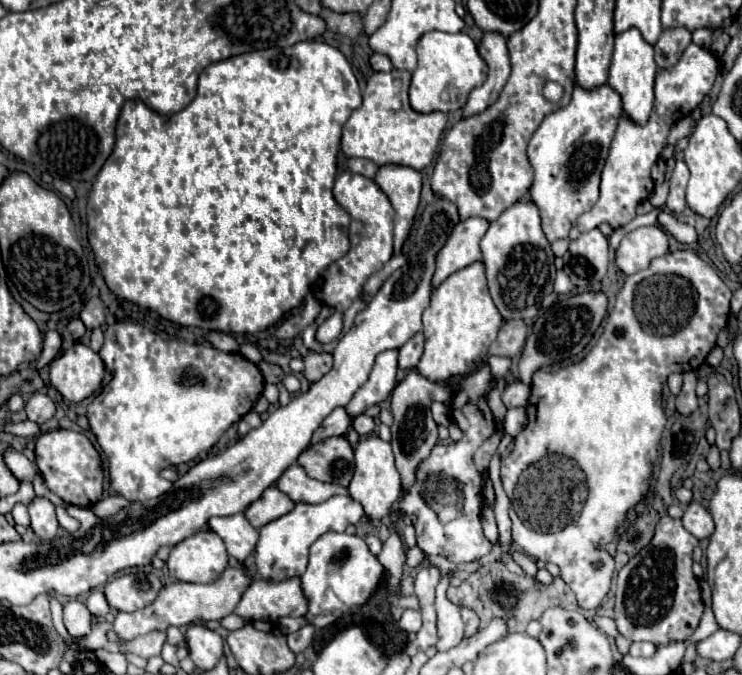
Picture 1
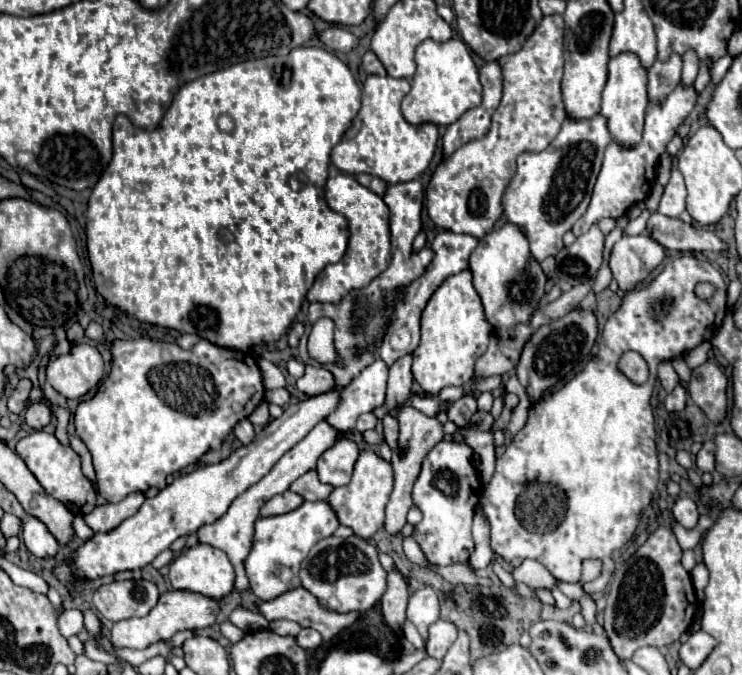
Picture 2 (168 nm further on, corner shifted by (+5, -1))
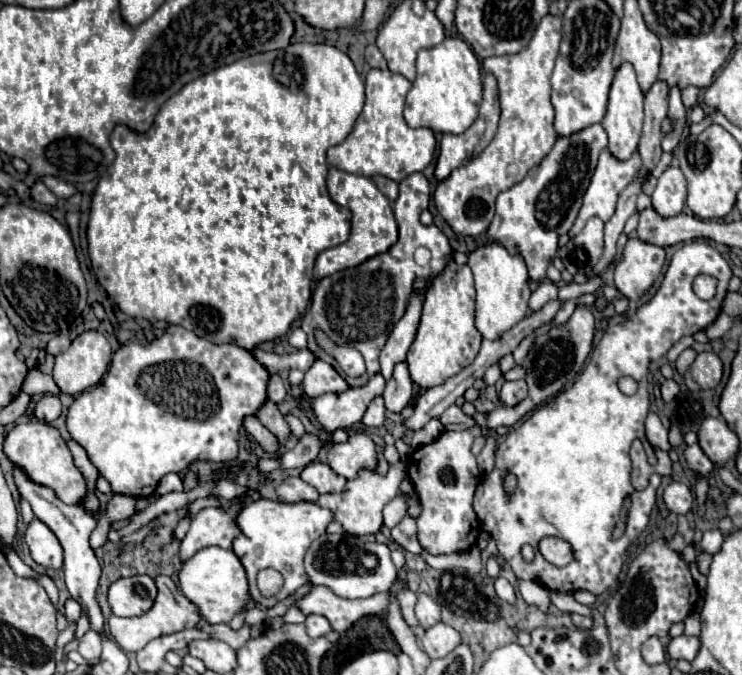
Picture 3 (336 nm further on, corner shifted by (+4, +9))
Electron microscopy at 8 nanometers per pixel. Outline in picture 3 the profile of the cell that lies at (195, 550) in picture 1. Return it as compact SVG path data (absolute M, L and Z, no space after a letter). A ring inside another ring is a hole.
M219 546L201 548L189 560L183 562L181 572L179 572L179 588L191 602L199 606L201 616L209 624L219 624L219 622L229 624L235 612L245 606L247 596L249 596L243 564L239 562L233 550L225 550Z

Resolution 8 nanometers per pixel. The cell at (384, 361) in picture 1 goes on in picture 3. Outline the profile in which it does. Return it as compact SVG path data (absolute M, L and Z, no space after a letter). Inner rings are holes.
M373 374L365 386L359 386L359 388L347 388L345 392L341 394L323 394L319 398L315 398L313 402L313 412L317 416L317 420L321 422L321 426L325 428L325 432L333 432L337 428L349 428L357 422L361 422L365 410L367 410L367 404L375 398L375 396L381 396L383 394L383 388L385 388L385 378L381 374Z

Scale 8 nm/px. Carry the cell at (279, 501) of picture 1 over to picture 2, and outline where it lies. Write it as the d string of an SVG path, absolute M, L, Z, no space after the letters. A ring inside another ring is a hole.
M286 490L284 494L278 494L278 496L274 496L272 500L268 500L268 502L262 506L260 516L276 516L276 514L286 514L286 512L296 510L302 502L304 502L304 498L302 498L302 496L298 496L296 492Z

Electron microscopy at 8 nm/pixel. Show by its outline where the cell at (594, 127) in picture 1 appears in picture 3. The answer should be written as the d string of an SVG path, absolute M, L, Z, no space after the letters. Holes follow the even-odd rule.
M591 124L575 134L561 136L539 166L531 168L521 182L497 196L497 212L489 226L489 240L507 246L511 254L523 254L531 280L541 282L545 278L547 264L557 254L557 240L573 226L599 152L605 146L607 134L601 124Z

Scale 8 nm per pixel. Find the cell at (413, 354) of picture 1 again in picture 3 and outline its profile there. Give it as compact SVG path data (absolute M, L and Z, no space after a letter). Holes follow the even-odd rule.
M407 362L395 364L393 376L385 386L383 400L385 400L385 408L389 412L401 412L405 406L411 404L411 400L413 400L413 380L411 380L411 374L409 374Z

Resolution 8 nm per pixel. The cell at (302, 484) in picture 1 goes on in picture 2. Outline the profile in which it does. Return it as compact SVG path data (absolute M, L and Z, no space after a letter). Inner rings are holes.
M312 470L312 472L302 474L298 480L294 480L290 484L290 490L300 494L304 500L328 500L334 488L330 484L322 484L318 480L318 474Z

